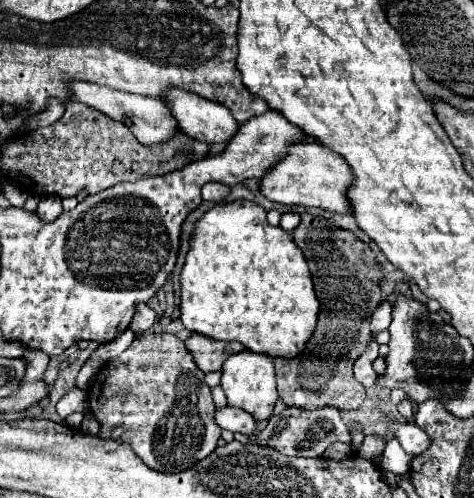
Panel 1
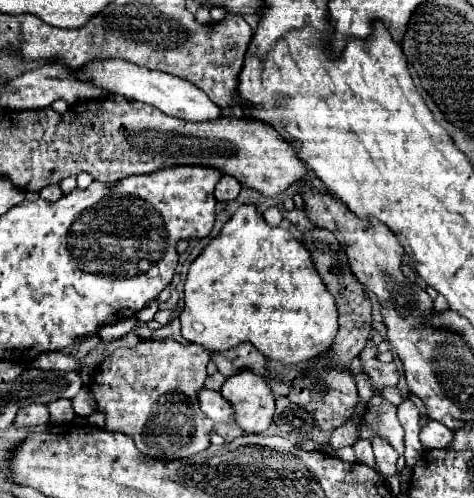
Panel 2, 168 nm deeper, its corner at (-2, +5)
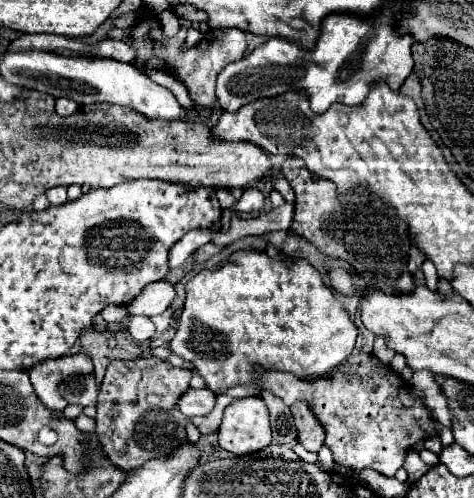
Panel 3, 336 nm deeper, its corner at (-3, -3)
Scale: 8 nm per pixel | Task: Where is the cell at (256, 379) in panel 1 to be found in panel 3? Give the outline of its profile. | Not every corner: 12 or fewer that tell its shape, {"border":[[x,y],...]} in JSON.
{"border":[[259,396],[233,400],[219,446],[235,456],[271,444]]}

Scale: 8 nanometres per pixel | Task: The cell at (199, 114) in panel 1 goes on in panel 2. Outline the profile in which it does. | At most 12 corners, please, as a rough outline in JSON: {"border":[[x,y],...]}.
{"border":[[102,60],[80,80],[188,122],[222,118],[192,82],[124,60]]}

